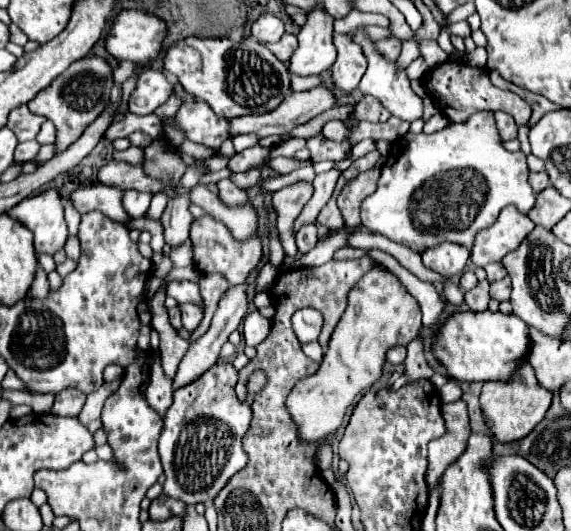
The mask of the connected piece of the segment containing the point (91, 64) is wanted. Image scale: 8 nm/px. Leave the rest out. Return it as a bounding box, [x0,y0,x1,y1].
[30,57,114,155]

